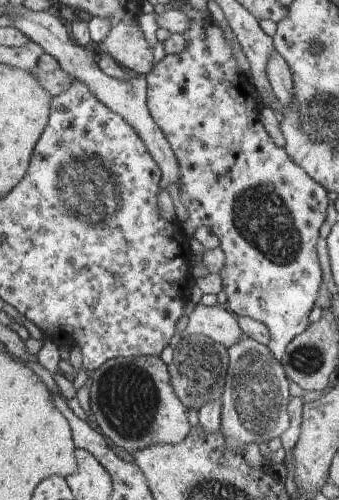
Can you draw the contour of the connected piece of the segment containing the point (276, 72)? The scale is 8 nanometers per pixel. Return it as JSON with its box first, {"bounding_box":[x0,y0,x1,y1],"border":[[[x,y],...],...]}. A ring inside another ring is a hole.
{"bounding_box":[265,51,293,107],"border":[[[275,51],[265,66],[266,76],[278,106],[288,107],[293,102],[291,72],[286,61]]]}

